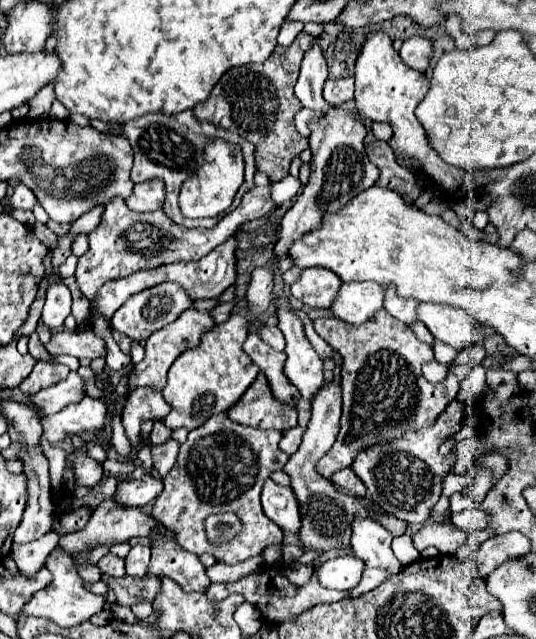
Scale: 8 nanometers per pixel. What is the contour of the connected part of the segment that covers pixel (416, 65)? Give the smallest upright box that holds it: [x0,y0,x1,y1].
[400,36,434,72]

